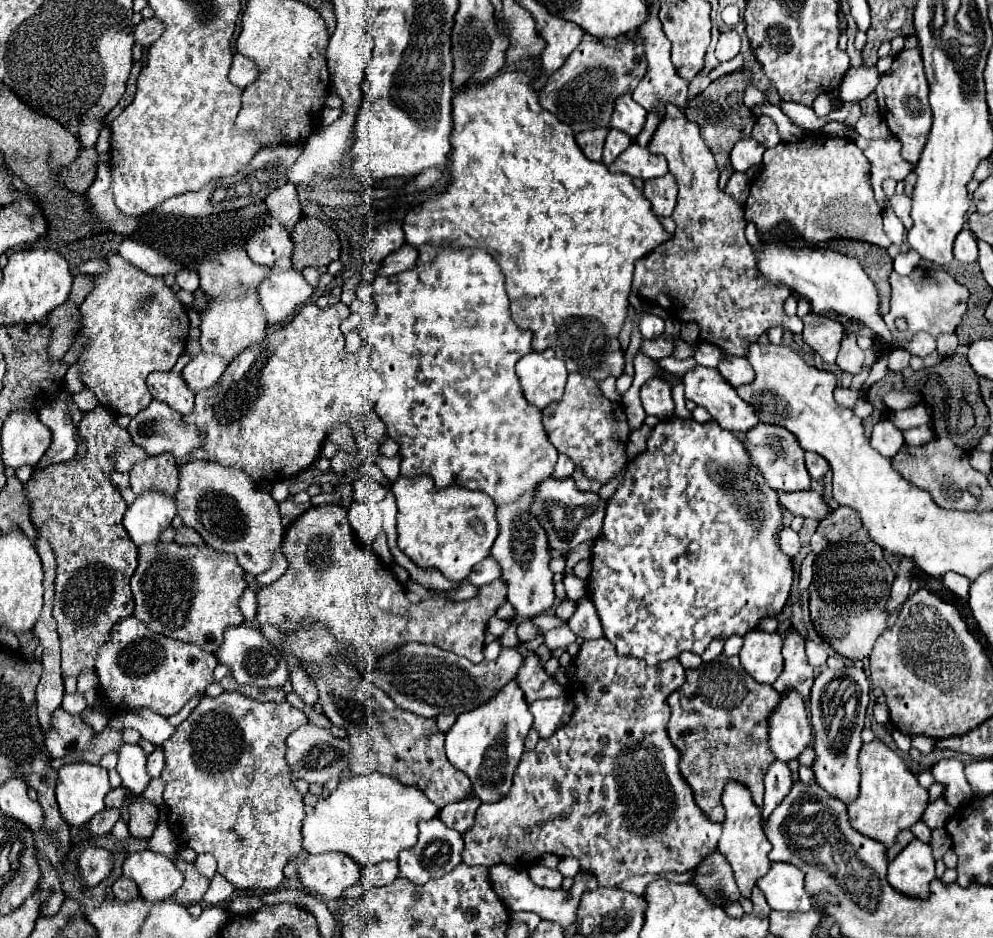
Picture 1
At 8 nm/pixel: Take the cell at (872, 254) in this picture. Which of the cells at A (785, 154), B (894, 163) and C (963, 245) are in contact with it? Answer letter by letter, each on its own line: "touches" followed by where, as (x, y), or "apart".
A: touches (857, 240)
B: apart
C: apart

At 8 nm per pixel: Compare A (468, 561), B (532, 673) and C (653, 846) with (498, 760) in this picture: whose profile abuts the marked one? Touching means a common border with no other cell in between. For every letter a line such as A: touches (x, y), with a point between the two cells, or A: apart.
A: apart
B: touches (522, 690)
C: touches (511, 785)

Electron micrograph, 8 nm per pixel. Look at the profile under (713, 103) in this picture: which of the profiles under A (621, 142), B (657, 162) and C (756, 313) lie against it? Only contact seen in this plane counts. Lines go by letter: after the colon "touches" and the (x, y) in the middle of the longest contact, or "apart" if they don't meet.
A: apart
B: apart
C: touches (699, 132)

